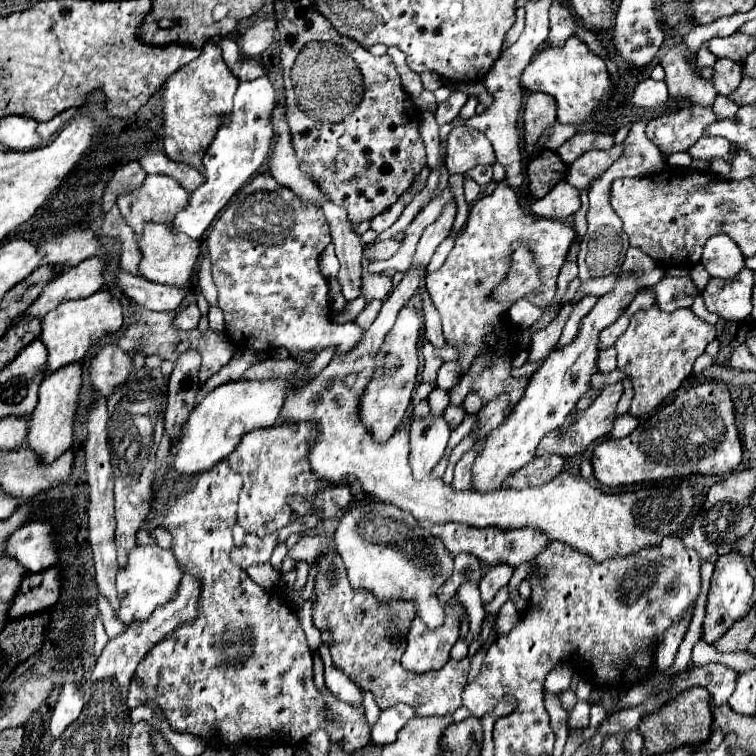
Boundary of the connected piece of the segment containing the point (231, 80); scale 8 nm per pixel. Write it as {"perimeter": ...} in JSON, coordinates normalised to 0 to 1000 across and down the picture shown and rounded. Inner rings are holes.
{"perimeter":[[[275,56],[259,79],[241,87],[222,103],[214,119],[220,175],[217,196],[222,209],[230,209],[230,214],[246,214],[267,228],[267,204],[272,204],[272,193],[278,193],[278,185],[283,185],[294,159],[307,148],[307,127],[315,111],[317,106],[302,93],[294,79],[294,69],[283,56]]]}

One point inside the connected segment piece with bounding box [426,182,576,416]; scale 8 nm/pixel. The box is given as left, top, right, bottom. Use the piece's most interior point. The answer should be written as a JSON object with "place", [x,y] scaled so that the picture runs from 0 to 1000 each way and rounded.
{"place":[626,427]}

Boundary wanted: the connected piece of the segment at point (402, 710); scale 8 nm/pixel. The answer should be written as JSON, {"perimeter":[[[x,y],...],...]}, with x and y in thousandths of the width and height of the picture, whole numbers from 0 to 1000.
{"perimeter":[[[526,931],[503,944],[503,952],[492,960],[492,981],[508,987],[521,981],[526,966],[548,947],[548,937],[540,931]]]}

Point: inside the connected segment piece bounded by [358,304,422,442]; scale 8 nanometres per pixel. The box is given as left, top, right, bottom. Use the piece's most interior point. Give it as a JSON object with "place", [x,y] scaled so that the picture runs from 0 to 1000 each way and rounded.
{"place":[512,522]}

